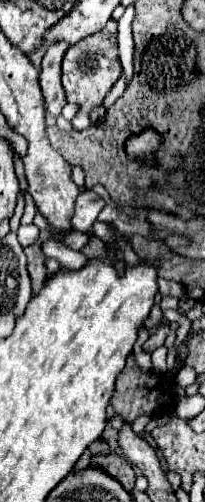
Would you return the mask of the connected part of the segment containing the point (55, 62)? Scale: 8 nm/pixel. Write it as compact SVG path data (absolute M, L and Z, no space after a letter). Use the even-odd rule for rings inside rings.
M54 42L48 48L48 52L44 54L44 60L42 60L40 86L42 86L42 92L44 92L48 112L52 116L60 116L62 106L66 104L62 82L60 82L60 64L62 64L62 58L64 58L68 48L70 48L68 42Z

